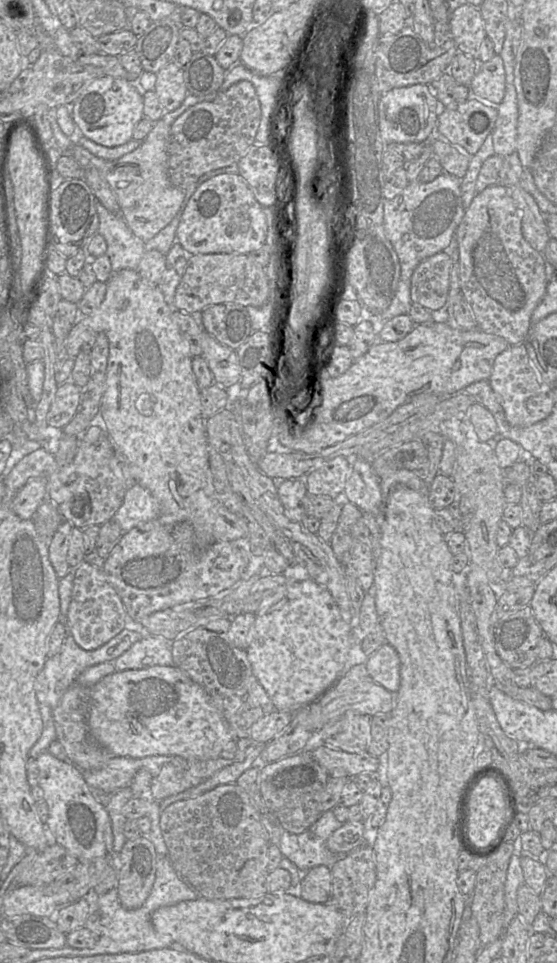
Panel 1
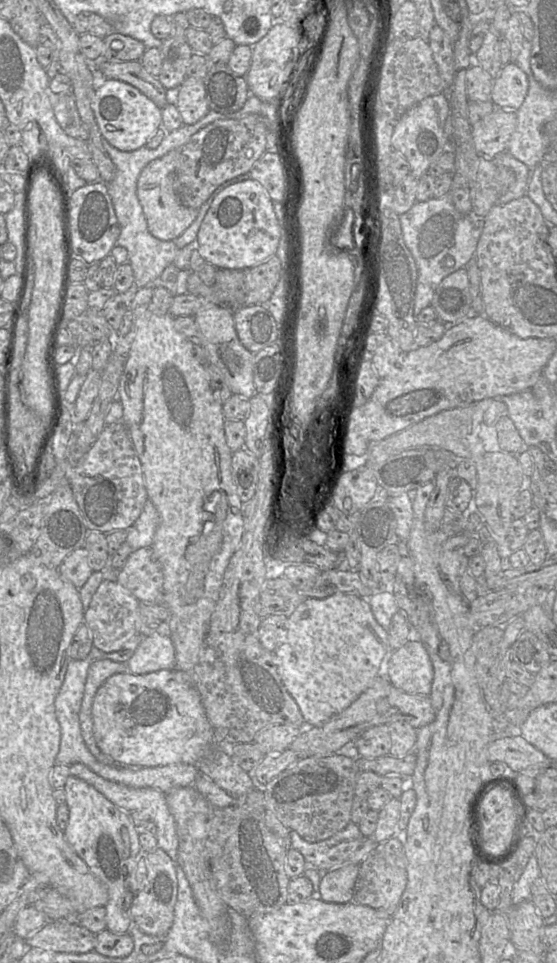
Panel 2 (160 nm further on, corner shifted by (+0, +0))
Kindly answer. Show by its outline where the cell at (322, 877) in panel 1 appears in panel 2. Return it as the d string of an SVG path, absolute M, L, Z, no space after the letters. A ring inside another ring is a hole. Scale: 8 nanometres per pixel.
M351 864L322 873L319 899L327 903L352 902L359 864Z

